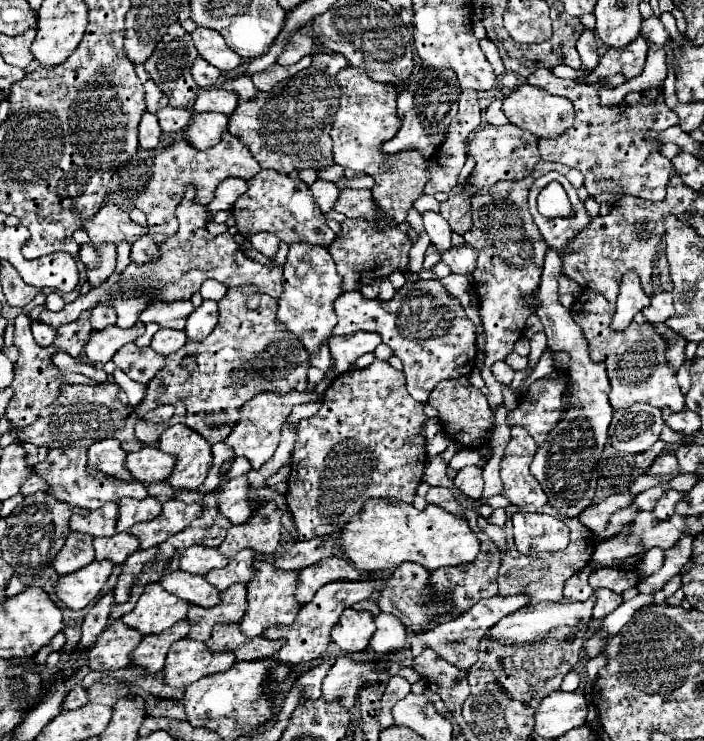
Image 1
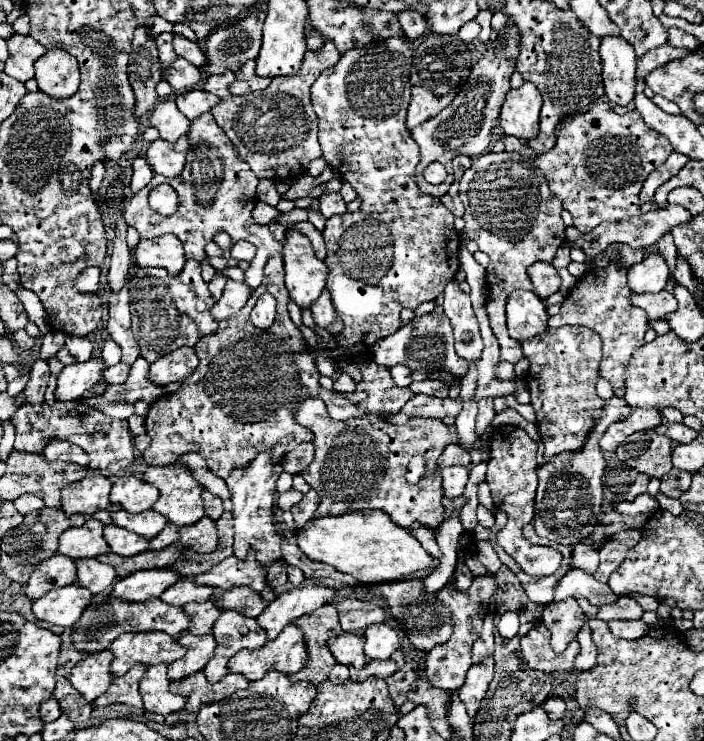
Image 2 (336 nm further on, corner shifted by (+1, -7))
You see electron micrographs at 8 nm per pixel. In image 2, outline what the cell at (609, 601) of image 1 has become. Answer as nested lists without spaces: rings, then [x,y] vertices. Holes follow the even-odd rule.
[[[611,620],[607,624],[609,624],[609,630],[613,632],[613,636],[627,638],[627,640],[637,640],[637,638],[645,636],[649,630],[649,626],[643,624],[641,620]]]

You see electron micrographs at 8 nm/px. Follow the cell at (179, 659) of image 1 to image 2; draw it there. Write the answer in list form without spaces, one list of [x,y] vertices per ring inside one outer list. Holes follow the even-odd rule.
[[[167,664],[149,666],[141,684],[139,692],[143,696],[143,706],[149,712],[157,714],[169,714],[183,710],[185,696],[177,696],[169,692],[169,678],[167,678]]]

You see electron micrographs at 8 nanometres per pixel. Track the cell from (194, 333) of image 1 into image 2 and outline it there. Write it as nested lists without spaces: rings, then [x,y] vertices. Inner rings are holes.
[[[229,280],[227,286],[225,286],[225,292],[221,296],[221,300],[215,302],[215,306],[211,308],[213,318],[217,322],[221,322],[221,320],[227,320],[229,316],[233,316],[239,308],[245,306],[249,294],[251,294],[251,288],[245,282],[233,282],[233,280]]]

